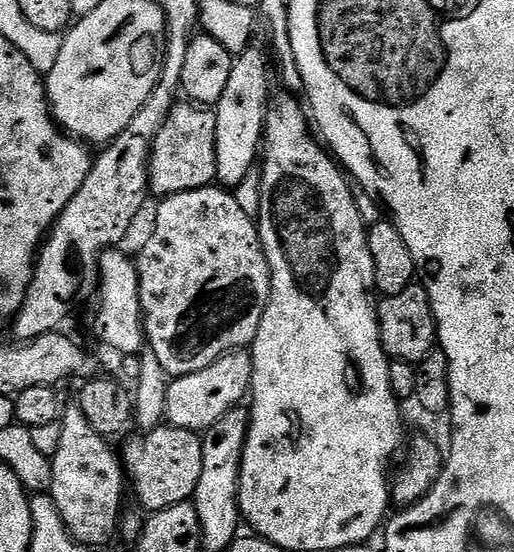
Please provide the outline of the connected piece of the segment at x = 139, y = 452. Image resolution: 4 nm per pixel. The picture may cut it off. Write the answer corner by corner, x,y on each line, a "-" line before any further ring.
162,425
154,428
153,431
137,433
134,436
134,439
125,447
125,457
123,453
123,471
127,476
131,495
133,491
134,497
146,507
146,512
149,513
167,509
176,503
190,502
195,493
195,485
199,485
199,473
203,473
201,435
196,431

